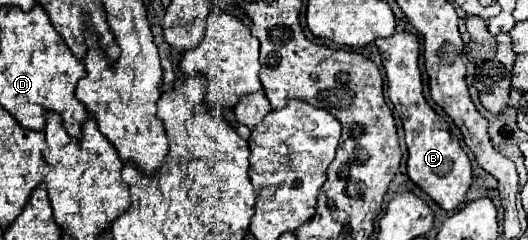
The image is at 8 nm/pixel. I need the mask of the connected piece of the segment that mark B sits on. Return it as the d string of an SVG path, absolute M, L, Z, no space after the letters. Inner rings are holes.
M400 31L390 37L376 39L376 45L380 49L382 63L388 75L388 97L404 123L408 145L408 177L418 187L422 187L442 209L454 211L462 203L472 183L472 163L460 141L452 137L448 121L438 115L424 99L422 73L418 67L420 41L414 33Z

